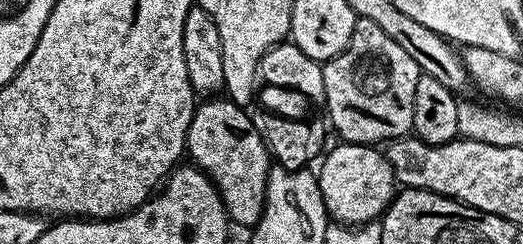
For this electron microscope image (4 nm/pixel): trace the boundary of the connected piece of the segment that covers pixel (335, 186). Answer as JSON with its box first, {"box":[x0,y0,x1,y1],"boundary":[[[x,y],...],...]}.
{"box":[317,142,395,226],"boundary":[[[337,142],[337,145],[331,148],[324,153],[320,161],[321,168],[319,167],[317,172],[326,212],[338,224],[356,226],[376,221],[393,203],[395,195],[393,167],[385,157],[384,151],[367,144],[344,142]]]}

